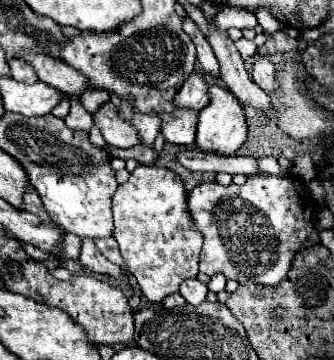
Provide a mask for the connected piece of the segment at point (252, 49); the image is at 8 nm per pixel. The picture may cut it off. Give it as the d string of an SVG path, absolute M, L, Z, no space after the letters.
M244 37L238 39L234 45L236 45L236 49L240 51L240 55L242 55L244 61L250 59L250 57L256 53L256 43L254 43L254 41L248 41L248 39L244 39Z

